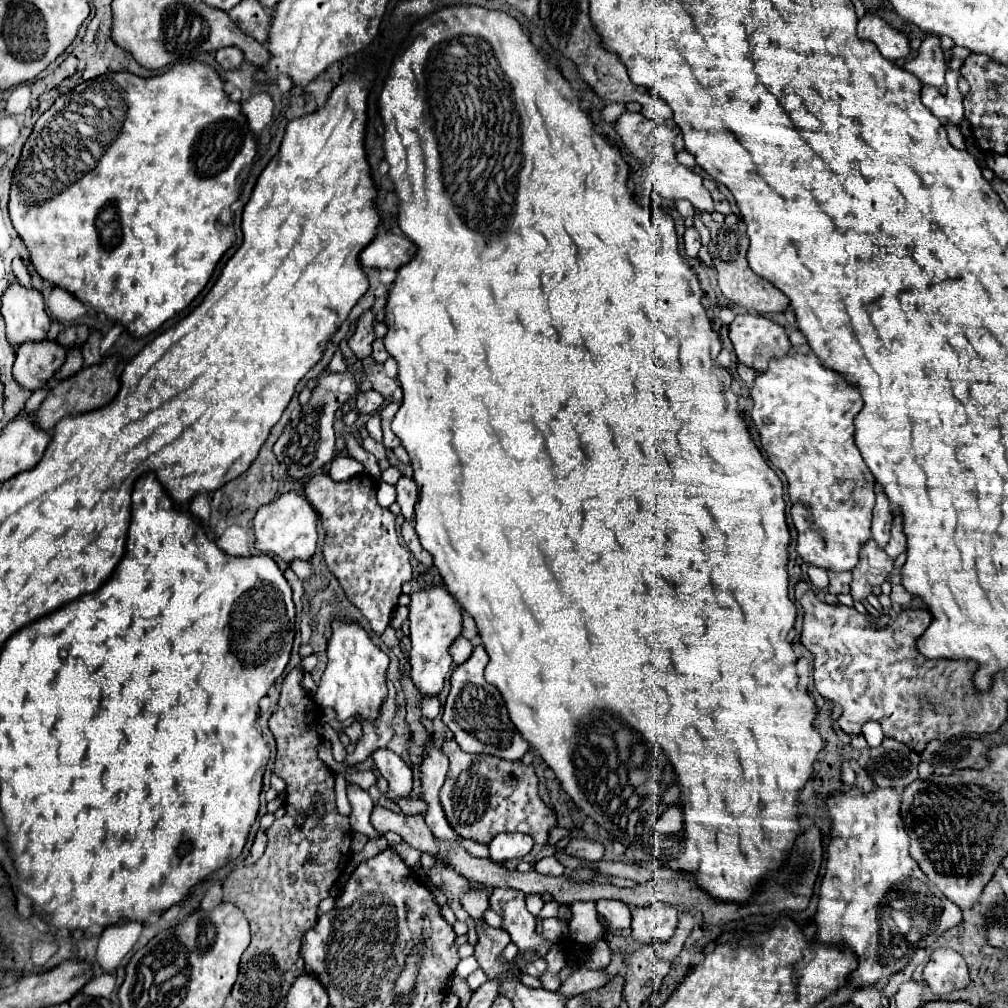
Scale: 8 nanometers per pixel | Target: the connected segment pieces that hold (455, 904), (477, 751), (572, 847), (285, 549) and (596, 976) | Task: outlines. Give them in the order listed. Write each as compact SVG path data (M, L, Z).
M436 863L436 867L430 871L430 879L432 879L432 883L436 883L436 885L446 893L448 905L450 905L450 909L456 913L458 921L464 921L464 923L470 927L470 929L468 929L468 943L476 945L476 941L478 941L476 923L474 923L474 919L464 911L464 907L462 907L462 903L460 903L460 895L462 895L464 891L468 891L468 889L472 887L472 883L470 883L466 877L458 875L454 869L446 867L444 863Z
M480 645L472 651L470 659L464 665L458 665L454 669L450 679L452 689L444 705L442 721L454 733L454 739L462 751L472 755L492 755L504 761L520 761L522 755L530 749L530 745L522 739L518 729L512 725L500 691L484 679L486 663L488 663L488 655Z
M574 839L566 845L564 851L566 851L566 855L588 859L588 861L600 861L602 855L604 855L602 843L596 843L596 841L590 841L590 839Z
M296 491L284 493L278 499L274 499L272 503L264 505L258 509L256 517L254 517L254 547L260 553L272 553L278 555L282 561L292 563L296 559L310 559L316 551L316 541L318 541L318 533L316 533L316 525L318 525L318 513L314 511L314 507Z
M580 965L576 971L572 971L572 975L560 985L558 993L564 993L566 997L574 997L592 989L600 989L608 983L606 977L606 969L588 969L584 965Z

